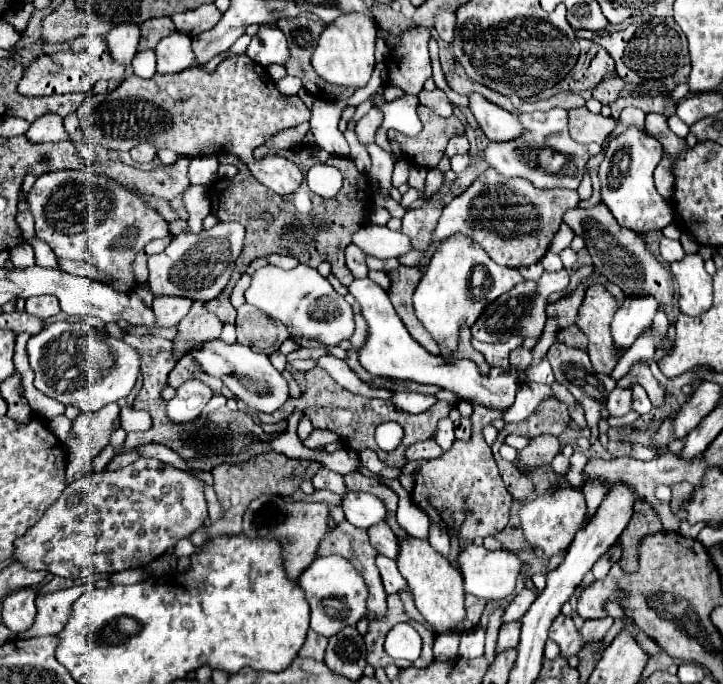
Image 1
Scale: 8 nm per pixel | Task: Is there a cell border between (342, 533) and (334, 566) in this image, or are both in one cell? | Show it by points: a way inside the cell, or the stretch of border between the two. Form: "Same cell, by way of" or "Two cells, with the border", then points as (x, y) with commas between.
Two cells, with the border (316, 557), (338, 554), (340, 557), (348, 560), (358, 570), (358, 573), (363, 577), (367, 585), (368, 596), (366, 605), (368, 613)

